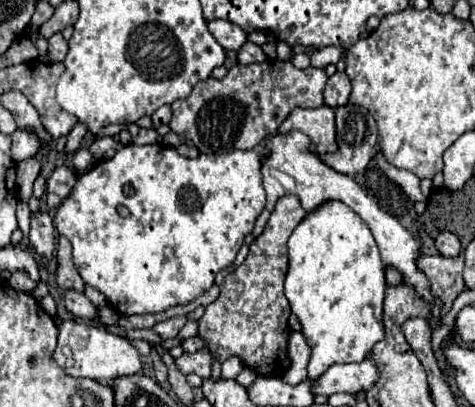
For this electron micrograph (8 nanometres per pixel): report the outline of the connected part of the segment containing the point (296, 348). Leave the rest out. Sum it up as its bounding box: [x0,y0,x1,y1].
[283,332,311,386]

